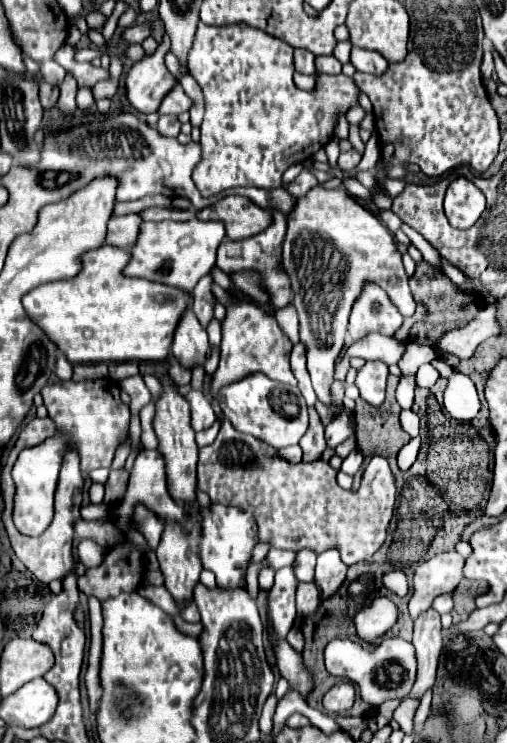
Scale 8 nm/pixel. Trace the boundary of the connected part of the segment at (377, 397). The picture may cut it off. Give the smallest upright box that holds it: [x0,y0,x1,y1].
[355,361,389,407]

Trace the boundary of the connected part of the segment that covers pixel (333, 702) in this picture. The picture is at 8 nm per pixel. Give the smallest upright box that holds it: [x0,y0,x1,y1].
[323,683,355,715]

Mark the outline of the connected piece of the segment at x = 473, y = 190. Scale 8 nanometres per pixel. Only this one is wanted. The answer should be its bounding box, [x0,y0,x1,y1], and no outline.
[445,179,485,229]

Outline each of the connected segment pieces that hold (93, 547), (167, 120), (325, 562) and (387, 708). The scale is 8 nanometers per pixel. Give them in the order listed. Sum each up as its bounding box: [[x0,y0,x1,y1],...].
[[78,539,105,569],[157,115,181,137],[315,549,347,599],[377,700,401,723]]

